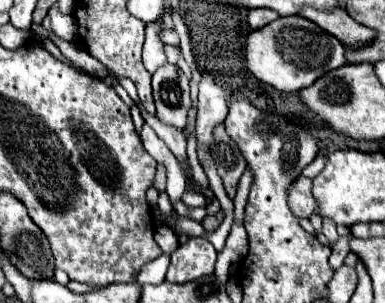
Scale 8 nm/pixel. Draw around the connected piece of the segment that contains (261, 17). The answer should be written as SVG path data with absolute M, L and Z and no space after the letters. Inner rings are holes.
M254 8L248 12L248 22L254 30L268 26L270 22L274 22L278 18L278 12L270 10L270 8Z

